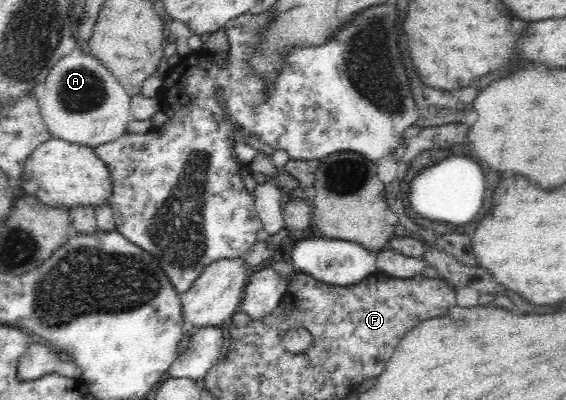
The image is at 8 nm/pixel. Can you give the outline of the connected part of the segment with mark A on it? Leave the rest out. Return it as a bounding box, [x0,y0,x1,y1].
[33,47,132,148]

